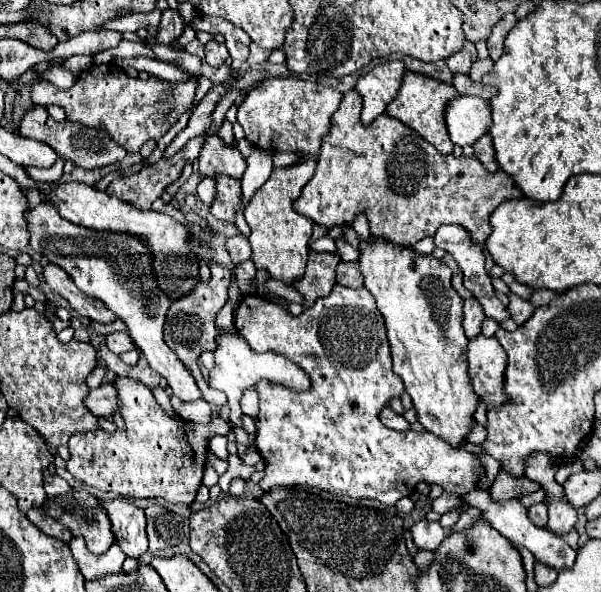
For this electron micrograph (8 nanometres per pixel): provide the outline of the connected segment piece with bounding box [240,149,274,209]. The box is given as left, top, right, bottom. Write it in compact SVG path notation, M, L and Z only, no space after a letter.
M254 149L254 153L246 159L248 169L242 177L244 203L240 209L244 209L244 205L250 201L250 197L268 181L270 171L272 171L272 157L274 157L274 153L262 153L260 149Z

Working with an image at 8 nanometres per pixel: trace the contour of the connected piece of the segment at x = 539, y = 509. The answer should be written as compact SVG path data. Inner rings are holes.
M536 503L528 509L528 517L532 519L534 525L538 527L546 527L546 521L548 521L548 509L546 509L546 503Z

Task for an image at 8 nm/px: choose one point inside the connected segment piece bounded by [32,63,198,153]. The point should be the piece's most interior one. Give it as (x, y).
(133, 111)

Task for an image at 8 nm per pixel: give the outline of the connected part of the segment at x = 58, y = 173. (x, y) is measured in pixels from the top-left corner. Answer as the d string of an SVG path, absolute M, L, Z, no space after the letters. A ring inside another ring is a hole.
M58 157L56 163L48 169L36 169L36 167L28 167L26 173L36 179L36 181L60 181L62 179L62 169L64 169L64 159Z

